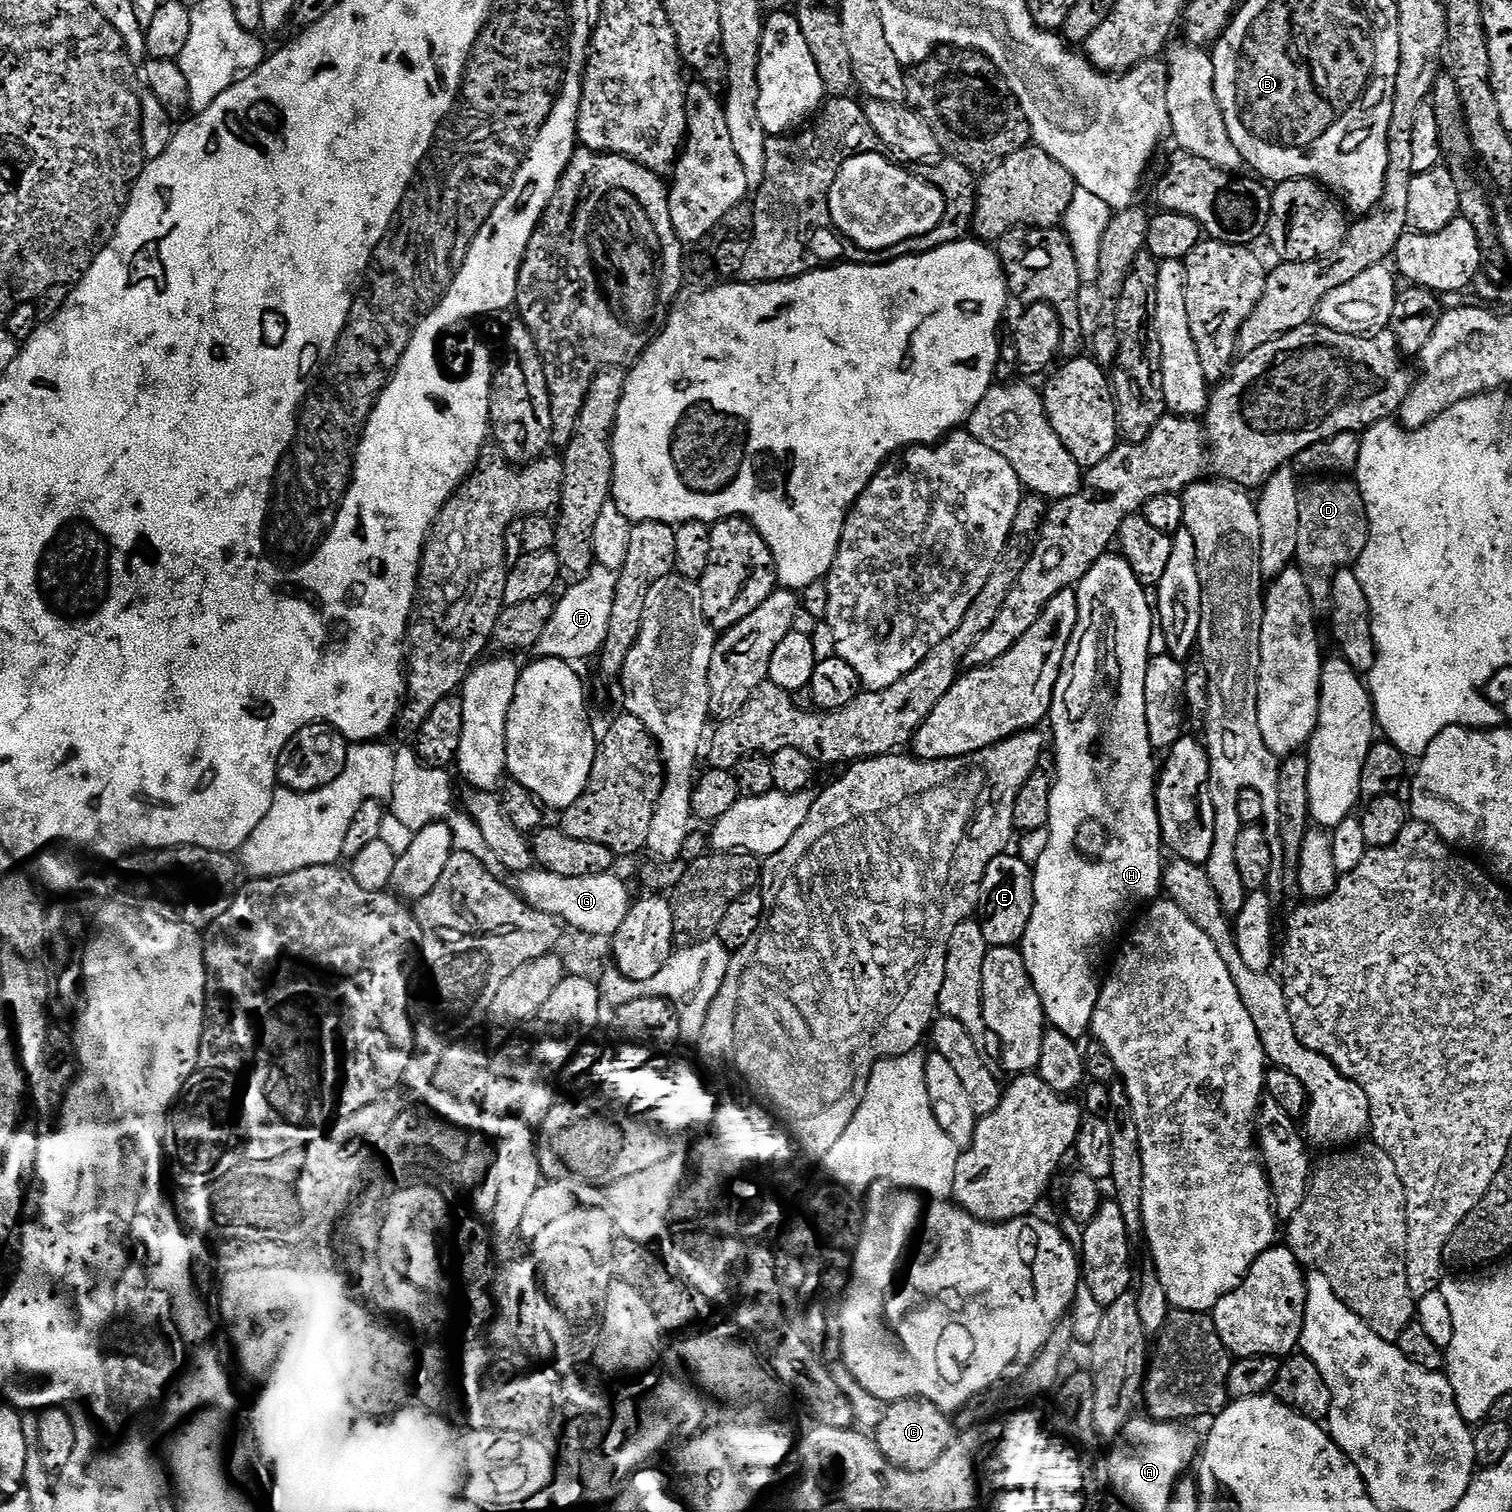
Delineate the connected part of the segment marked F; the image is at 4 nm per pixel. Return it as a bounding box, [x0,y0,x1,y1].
[534,569,616,662]

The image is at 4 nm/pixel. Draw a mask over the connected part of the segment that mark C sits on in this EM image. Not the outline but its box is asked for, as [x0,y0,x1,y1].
[874,1400,954,1472]

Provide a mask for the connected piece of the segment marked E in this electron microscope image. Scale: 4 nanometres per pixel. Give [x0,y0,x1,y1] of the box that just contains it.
[974,854,1034,948]

